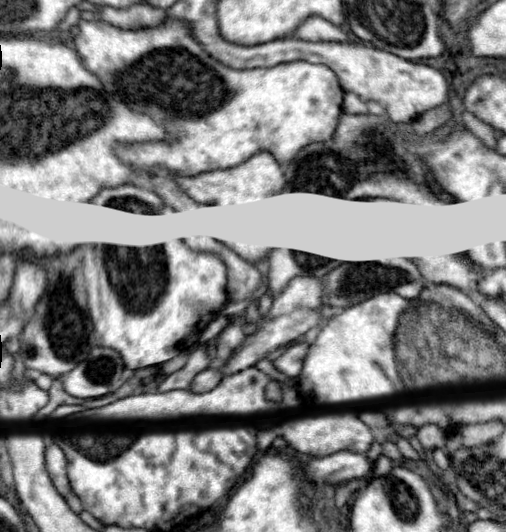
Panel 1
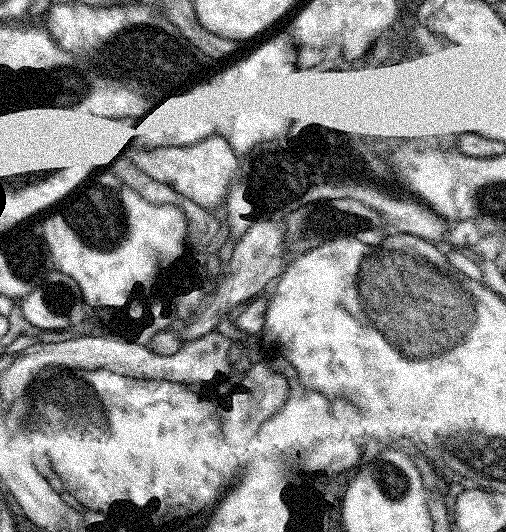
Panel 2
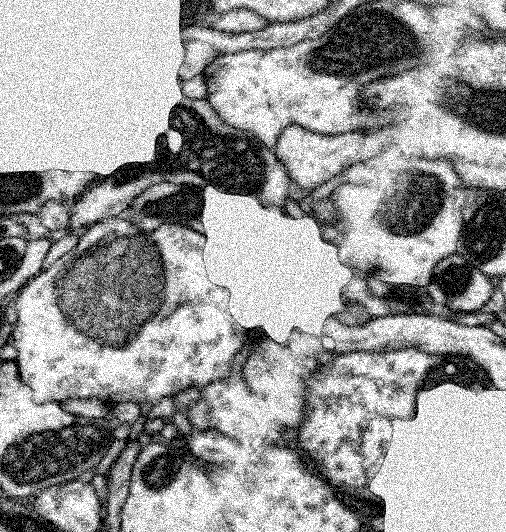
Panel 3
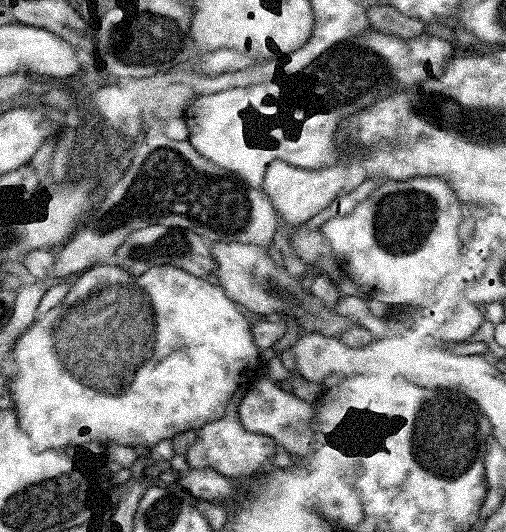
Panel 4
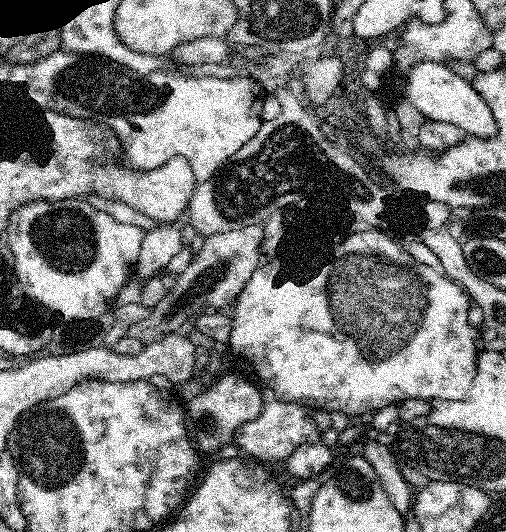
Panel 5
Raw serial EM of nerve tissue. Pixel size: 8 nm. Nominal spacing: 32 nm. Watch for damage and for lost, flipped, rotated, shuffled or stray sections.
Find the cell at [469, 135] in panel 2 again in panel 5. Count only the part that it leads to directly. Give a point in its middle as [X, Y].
[436, 135]

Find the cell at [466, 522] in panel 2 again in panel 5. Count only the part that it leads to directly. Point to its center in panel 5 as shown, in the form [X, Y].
[447, 512]

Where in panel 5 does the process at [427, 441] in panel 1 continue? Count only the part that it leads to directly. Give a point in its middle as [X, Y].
[382, 421]

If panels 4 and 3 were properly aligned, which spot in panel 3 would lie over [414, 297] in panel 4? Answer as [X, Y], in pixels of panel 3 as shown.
[415, 277]

